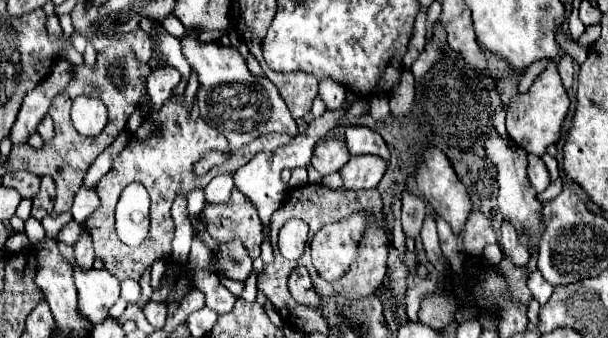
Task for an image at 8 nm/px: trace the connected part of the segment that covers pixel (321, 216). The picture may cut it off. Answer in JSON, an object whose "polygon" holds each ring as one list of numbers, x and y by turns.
{"polygon":[[308,184,308,186,294,188,294,190,290,190,284,206,278,208,272,216,272,242,276,244,276,236,278,236,280,228,290,218,304,218,304,222,309,226,309,240,311,240,322,226,338,222,342,218,342,214,350,216,352,212,358,212,358,210,366,210,374,218,376,218,376,214,382,214,382,200,380,200,378,188,374,188,374,190,356,190,356,192,352,192,352,190,332,190,324,184]]}

